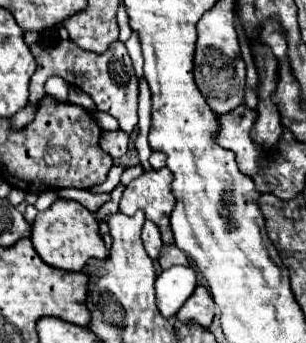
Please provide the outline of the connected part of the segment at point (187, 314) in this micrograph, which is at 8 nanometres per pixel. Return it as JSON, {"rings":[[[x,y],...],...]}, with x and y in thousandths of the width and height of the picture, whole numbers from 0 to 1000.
{"rings":[[[644,837],[637,860],[624,860],[624,872],[611,872],[611,883],[578,907],[578,930],[592,942],[644,942],[657,953],[683,953],[703,918],[703,883],[683,860],[683,848],[670,837]]]}

